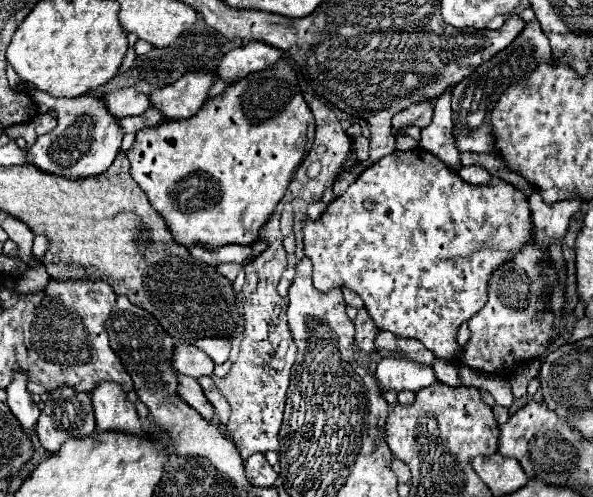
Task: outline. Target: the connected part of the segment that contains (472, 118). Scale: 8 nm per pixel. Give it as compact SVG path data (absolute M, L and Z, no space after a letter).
M533 20L523 28L523 32L515 38L515 42L509 48L495 54L495 58L481 64L469 78L465 78L463 82L459 82L453 88L453 96L451 96L453 120L455 120L455 130L453 132L455 132L455 138L457 138L459 152L495 152L493 150L495 140L491 136L491 126L489 126L491 110L495 108L495 102L499 100L499 96L511 84L529 76L531 70L541 60L547 60L547 62L551 60L551 46L549 46L549 40L543 34L539 22Z

